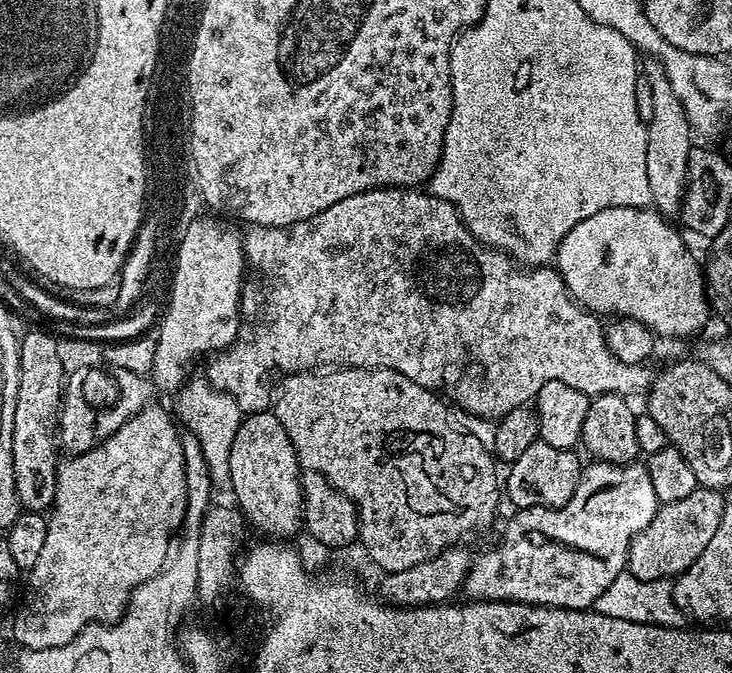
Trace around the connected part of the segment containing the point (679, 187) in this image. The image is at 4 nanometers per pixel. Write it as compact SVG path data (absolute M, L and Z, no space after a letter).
M645 59L642 76L649 80L654 111L647 122L648 141L646 142L646 178L650 182L651 207L665 218L676 218L684 202L684 191L688 185L688 159L694 147L694 129L686 118L686 110L666 78L666 70L659 60Z

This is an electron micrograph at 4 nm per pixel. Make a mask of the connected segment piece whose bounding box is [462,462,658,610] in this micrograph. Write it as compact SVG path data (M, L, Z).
M592 462L583 469L578 486L574 490L574 494L570 498L570 502L566 502L566 506L561 508L522 508L515 513L516 517L509 522L504 528L504 537L497 542L493 548L485 550L481 556L477 555L472 561L472 568L468 572L468 577L464 579L463 595L469 601L474 600L511 600L513 604L540 604L544 608L578 608L588 610L593 607L598 598L598 594L602 594L602 590L606 590L606 586L610 586L614 582L614 578L618 578L621 572L625 571L628 566L628 547L634 537L642 530L646 530L646 526L650 526L650 522L656 517L656 509L658 501L654 494L654 482L650 482L650 474L647 467L643 463L633 462L631 464L606 464L603 462Z

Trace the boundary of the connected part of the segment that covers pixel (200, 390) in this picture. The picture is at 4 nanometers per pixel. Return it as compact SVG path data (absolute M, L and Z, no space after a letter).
M189 379L183 388L177 391L174 414L177 421L199 442L200 452L206 458L207 470L210 471L212 489L215 493L231 495L233 482L230 477L230 453L238 426L244 413L234 398L224 391L218 391L207 379Z

